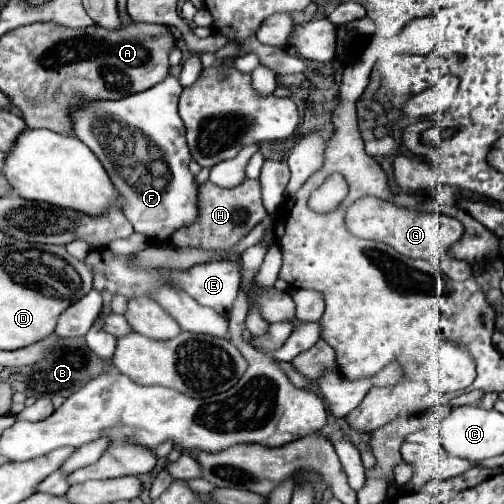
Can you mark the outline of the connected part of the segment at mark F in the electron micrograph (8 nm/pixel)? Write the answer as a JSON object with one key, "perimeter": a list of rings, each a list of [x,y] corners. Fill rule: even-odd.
{"perimeter":[[[168,76],[164,82],[148,88],[146,92],[136,92],[132,96],[124,96],[124,100],[92,100],[92,104],[80,104],[80,110],[72,108],[72,132],[78,140],[82,140],[102,162],[114,186],[120,192],[120,204],[134,226],[136,232],[146,234],[156,242],[168,240],[178,228],[192,224],[196,220],[196,202],[198,202],[198,186],[194,176],[188,170],[190,150],[186,144],[184,124],[178,116],[178,98],[182,86],[174,76]]]}

